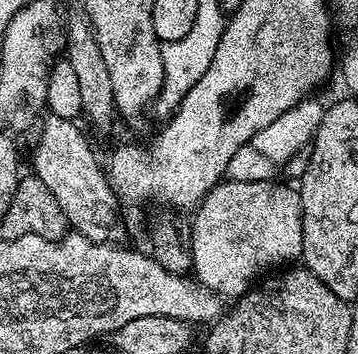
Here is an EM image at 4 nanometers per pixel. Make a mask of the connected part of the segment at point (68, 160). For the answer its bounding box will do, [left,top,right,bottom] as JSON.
[33,114,126,244]

